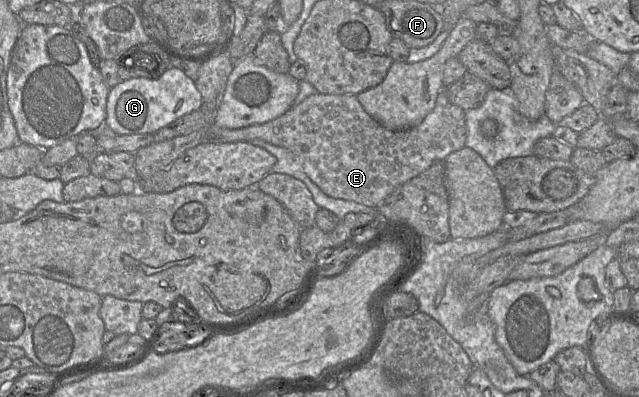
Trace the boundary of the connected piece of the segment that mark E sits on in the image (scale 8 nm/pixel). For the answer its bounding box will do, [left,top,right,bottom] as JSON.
[202,89,467,207]

